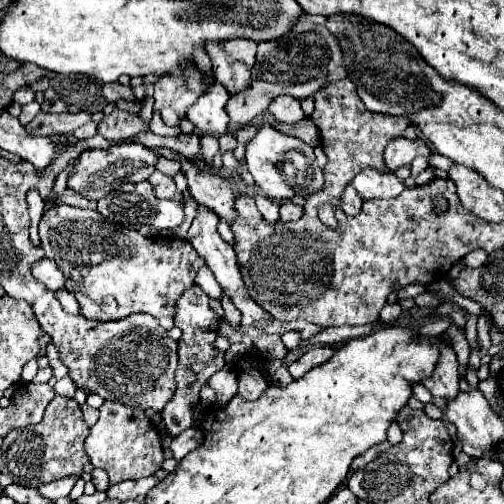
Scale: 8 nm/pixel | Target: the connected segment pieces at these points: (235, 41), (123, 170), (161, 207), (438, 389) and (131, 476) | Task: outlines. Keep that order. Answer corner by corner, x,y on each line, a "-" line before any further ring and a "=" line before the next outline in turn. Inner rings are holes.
232,38
222,42
206,42
204,50
212,60
216,80
236,94
248,88
250,68
256,56
256,44
246,38
=
120,144
120,146
110,146
110,148
104,148
104,150
98,150
98,148
96,150
86,150
74,162
74,170
70,172
66,184
68,184
68,188
82,194
84,198
98,202
110,190
118,188
118,184
146,180
146,176
150,176
154,172
154,164
156,164
158,158
160,156
154,150
148,150
142,144
=
158,200
156,212
154,212
154,220
152,220
152,228
176,228
180,226
184,220
184,210
180,204
172,202
172,200
=
442,344
442,356
438,360
438,368
434,370
434,376
430,376
430,380
422,382
432,396
436,398
446,398
446,400
454,400
458,396
458,360
456,360
456,352
=
104,402
100,406
100,418
90,428
90,434
86,438
86,454
90,456
90,464
94,468
102,468
108,472
110,484
154,476
164,462
160,434
148,422
144,410
118,402

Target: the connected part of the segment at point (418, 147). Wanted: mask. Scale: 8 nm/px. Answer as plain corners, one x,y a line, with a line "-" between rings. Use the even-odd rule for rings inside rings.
396,138
390,140
390,144
384,148
384,164
388,170
398,170
404,164
410,164
416,156
426,156
430,158
432,150
428,148
428,144
422,138
416,140
408,140
408,138

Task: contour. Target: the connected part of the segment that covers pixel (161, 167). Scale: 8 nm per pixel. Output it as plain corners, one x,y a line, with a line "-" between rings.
160,158
155,167
163,174
169,176
170,178
173,178
173,176
180,170
180,162
176,160

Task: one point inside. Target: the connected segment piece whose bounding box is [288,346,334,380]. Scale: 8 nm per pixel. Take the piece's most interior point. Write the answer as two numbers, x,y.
319,354

